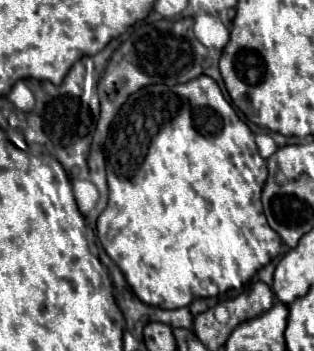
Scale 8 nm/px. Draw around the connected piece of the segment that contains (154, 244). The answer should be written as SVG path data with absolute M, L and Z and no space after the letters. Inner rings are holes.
M200 75L198 79L192 79L190 83L182 85L150 85L142 87L130 99L120 107L118 115L114 117L106 143L104 143L104 155L106 155L106 175L108 175L108 205L98 217L98 239L106 253L112 257L112 261L122 269L126 275L128 285L134 289L136 297L144 301L146 305L162 307L162 309L178 309L186 307L196 299L202 297L216 297L230 289L242 289L254 275L260 271L266 263L270 263L280 253L280 237L270 225L266 223L262 203L260 203L260 191L262 183L266 183L266 161L260 157L254 133L250 127L236 115L232 105L224 99L218 83L208 77Z

